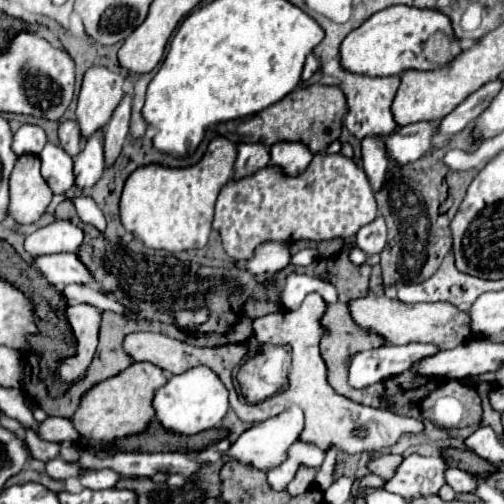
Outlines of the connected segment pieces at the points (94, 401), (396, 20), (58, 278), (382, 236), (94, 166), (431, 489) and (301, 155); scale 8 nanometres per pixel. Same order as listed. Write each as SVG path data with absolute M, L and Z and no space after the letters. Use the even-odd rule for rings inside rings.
M132 363L126 371L98 383L82 397L82 403L72 417L72 425L82 437L104 443L144 433L150 421L154 419L152 397L156 389L160 389L160 385L166 383L168 383L168 375L160 367L152 363Z
M406 5L388 7L384 11L374 13L366 23L354 29L340 43L340 67L348 73L368 75L368 77L388 77L398 75L408 69L436 69L448 65L454 57L460 55L460 45L454 33L450 31L450 19L434 9L414 9ZM428 29L440 29L442 35L438 43L426 47Z
M58 253L58 255L36 257L36 261L32 265L58 289L62 289L64 285L70 285L70 283L78 283L78 285L94 283L92 273L88 273L88 267L78 259L76 253Z
M376 217L372 223L364 225L358 233L358 247L366 253L366 255L374 255L374 253L382 253L386 247L386 223L382 217Z
M96 131L74 159L74 177L80 191L96 185L104 173L104 149L102 149L102 131Z
M410 455L406 457L402 471L398 473L384 485L390 493L398 493L404 499L414 499L414 497L430 497L440 491L440 487L446 483L444 479L444 469L448 469L444 457L420 457L420 455Z
M276 143L270 147L270 165L278 167L288 177L304 173L310 161L312 153L302 143Z

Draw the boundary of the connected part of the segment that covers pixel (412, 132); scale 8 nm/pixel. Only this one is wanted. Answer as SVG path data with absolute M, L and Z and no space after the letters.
M412 123L396 129L384 139L384 149L388 159L398 165L414 163L424 157L432 147L432 137L436 135L436 123Z

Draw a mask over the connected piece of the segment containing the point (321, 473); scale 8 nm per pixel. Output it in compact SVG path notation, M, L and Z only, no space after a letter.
M334 449L326 453L326 459L324 459L324 463L320 465L320 469L318 469L318 473L316 473L316 479L314 479L314 487L316 487L316 489L326 491L328 485L332 485L332 481L334 481L336 457L338 457L338 453L336 453Z

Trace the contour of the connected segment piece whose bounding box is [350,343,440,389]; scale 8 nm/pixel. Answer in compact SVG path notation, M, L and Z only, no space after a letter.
M384 345L378 349L362 351L350 361L350 385L356 389L370 387L388 377L400 375L410 369L416 361L436 355L440 349L436 345Z

